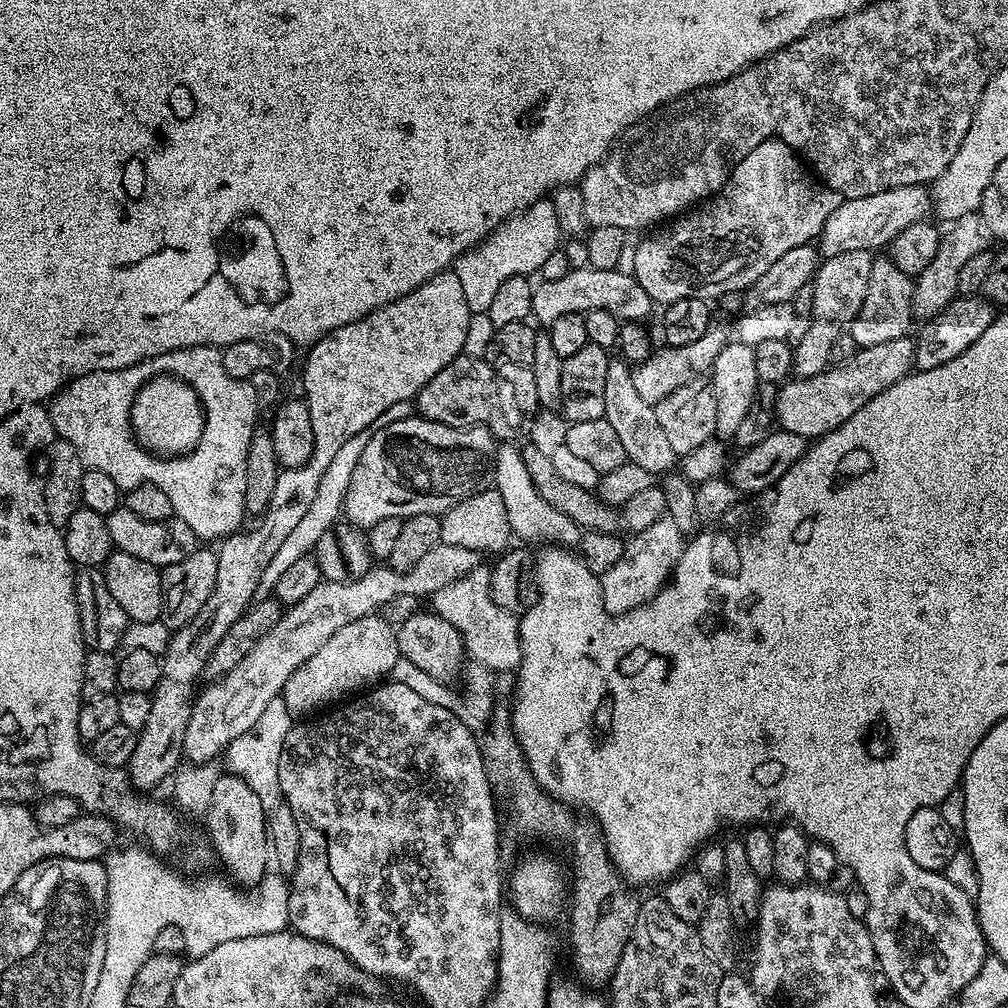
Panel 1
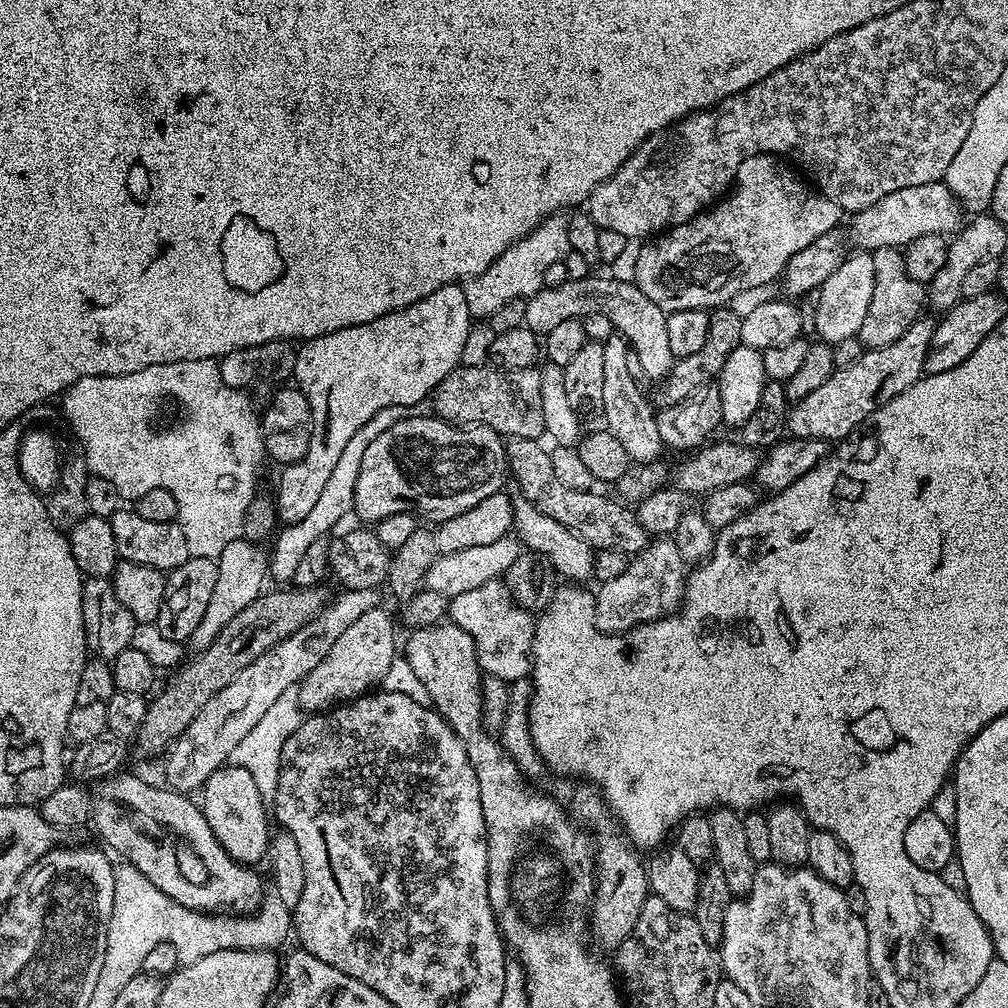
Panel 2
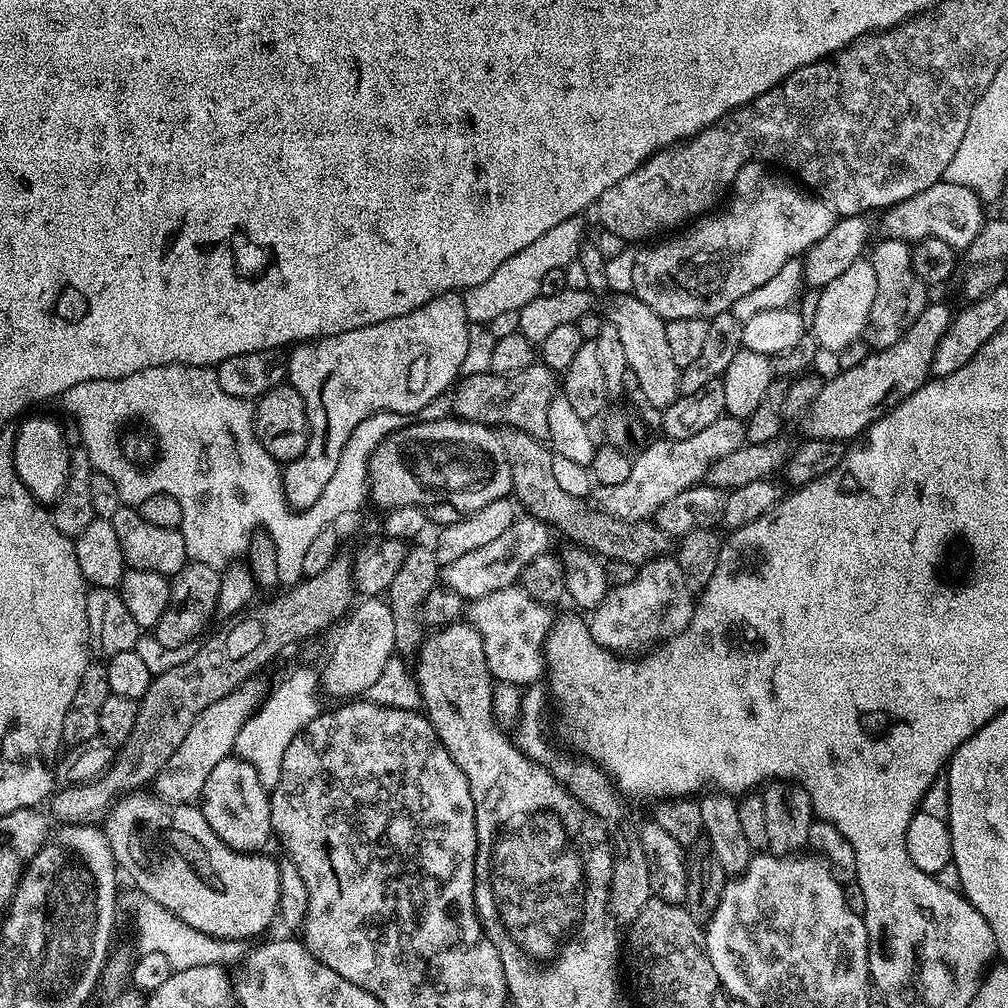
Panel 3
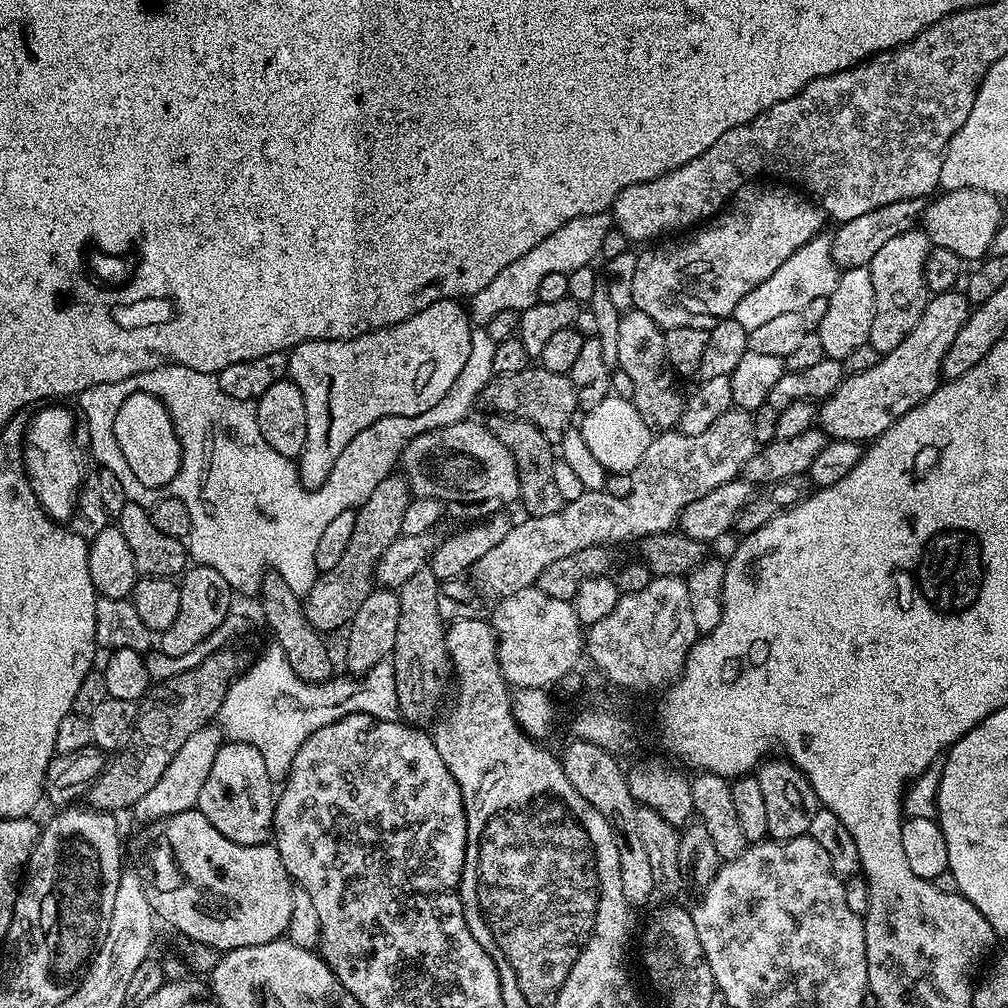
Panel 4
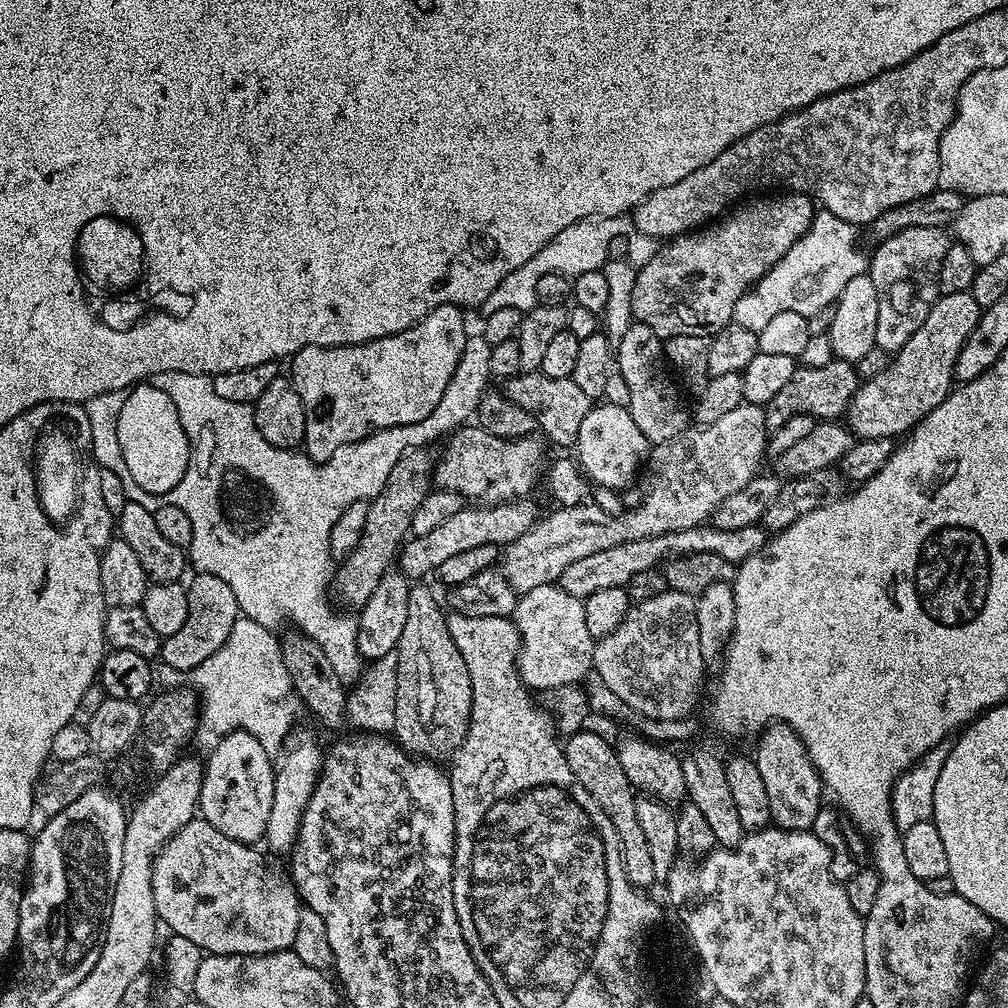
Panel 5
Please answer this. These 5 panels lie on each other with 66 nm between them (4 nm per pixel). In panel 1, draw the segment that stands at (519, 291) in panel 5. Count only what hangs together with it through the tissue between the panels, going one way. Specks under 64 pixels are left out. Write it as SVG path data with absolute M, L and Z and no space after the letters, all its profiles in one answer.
M541 202L539 204L531 204L530 207L524 209L523 212L517 212L510 220L505 220L496 229L493 230L487 238L456 261L454 271L458 274L458 282L462 282L462 294L466 294L466 306L469 313L485 312L492 303L495 292L507 279L515 276L531 277L533 274L539 273L542 262L546 262L546 258L550 258L550 254L554 254L561 247L562 233L559 228L558 217L551 206L551 203Z

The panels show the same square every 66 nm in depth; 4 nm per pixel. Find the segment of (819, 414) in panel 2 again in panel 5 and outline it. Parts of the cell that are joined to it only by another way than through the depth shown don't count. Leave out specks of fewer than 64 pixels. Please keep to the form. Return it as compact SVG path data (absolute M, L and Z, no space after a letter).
M971 291L941 294L935 306L926 314L926 322L910 334L910 342L889 359L882 374L863 381L848 404L846 424L853 437L862 440L903 437L934 406L938 406L954 387L954 362L978 326L982 309L974 302Z

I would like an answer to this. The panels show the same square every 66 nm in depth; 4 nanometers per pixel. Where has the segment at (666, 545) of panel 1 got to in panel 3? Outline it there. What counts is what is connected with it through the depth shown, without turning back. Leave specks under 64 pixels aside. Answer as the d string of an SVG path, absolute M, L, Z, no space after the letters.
M668 559L639 565L634 579L609 587L606 598L591 609L592 620L587 625L598 646L617 654L644 654L688 629L694 611L694 592L688 586L686 574L682 574L679 559Z

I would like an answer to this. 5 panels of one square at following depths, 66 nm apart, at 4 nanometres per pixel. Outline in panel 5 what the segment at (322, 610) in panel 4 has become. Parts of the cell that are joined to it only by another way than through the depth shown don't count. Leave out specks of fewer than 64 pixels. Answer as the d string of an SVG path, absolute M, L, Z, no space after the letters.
M427 447L416 448L398 459L394 465L394 470L390 470L390 474L386 478L384 489L377 496L371 497L366 514L366 530L362 534L358 546L335 569L334 596L336 588L337 598L342 603L349 604L353 608L352 610L359 610L364 607L370 598L370 594L374 594L378 582L382 582L384 575L393 567L402 545L409 539L414 522L414 513L418 510L418 505L422 503L422 498L426 498L426 494L434 484L434 459L432 460L432 456L428 452L430 451Z

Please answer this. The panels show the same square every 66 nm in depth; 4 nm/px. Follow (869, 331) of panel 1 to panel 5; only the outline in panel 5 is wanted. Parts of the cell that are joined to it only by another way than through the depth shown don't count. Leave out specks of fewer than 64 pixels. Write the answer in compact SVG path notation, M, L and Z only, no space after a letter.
M918 226L910 230L902 230L890 238L879 241L875 245L876 253L870 256L870 275L874 282L874 290L878 290L878 327L874 329L876 347L894 354L910 342L910 334L926 322L926 314L935 306L936 299L941 296L940 267L942 258L946 258L946 250L950 243L944 228L927 228Z

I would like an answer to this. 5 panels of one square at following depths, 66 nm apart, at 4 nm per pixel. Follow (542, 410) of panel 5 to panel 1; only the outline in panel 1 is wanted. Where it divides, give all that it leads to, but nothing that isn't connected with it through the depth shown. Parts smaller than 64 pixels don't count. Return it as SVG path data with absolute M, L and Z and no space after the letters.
M465 354L455 356L422 390L415 396L415 411L425 420L433 420L439 424L445 424L451 428L487 428L497 441L512 442L523 432L532 428L538 411L538 390L535 389L535 378L531 367L522 364L501 364L499 367L493 361L478 357L470 357Z

